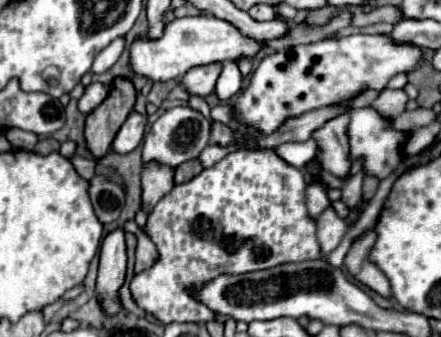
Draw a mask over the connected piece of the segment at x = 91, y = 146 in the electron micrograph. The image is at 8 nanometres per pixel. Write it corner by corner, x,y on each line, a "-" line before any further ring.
116,79
106,101
86,117
84,139
86,139
88,151
96,159
104,157
110,151
110,145
120,125
130,115
134,101
136,101
134,85
126,79

